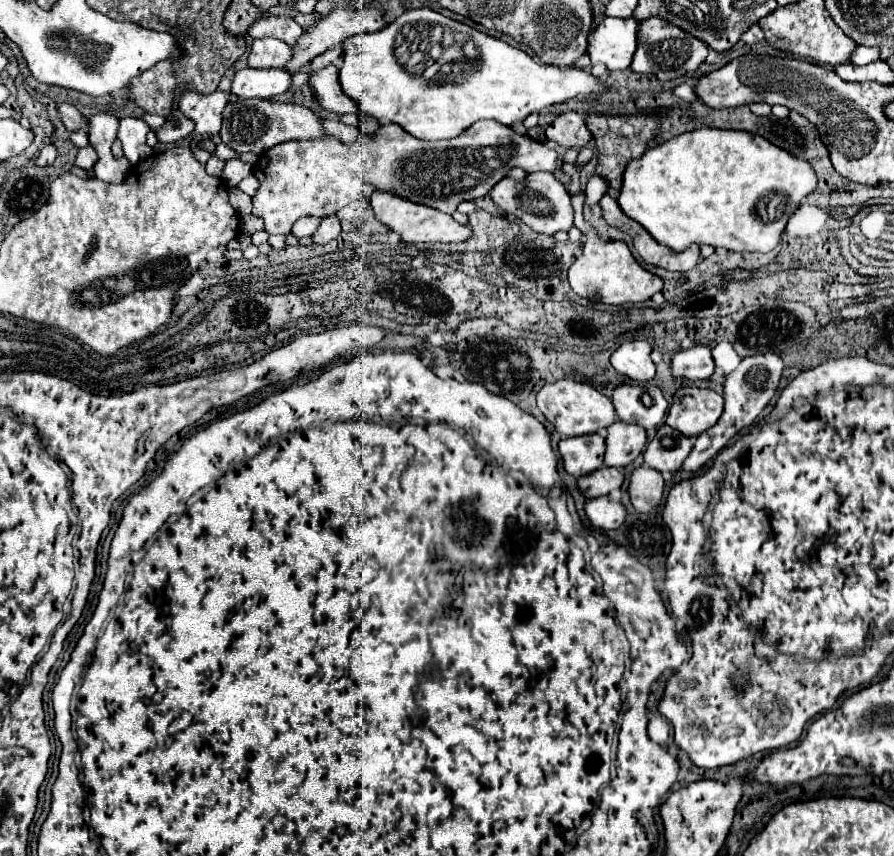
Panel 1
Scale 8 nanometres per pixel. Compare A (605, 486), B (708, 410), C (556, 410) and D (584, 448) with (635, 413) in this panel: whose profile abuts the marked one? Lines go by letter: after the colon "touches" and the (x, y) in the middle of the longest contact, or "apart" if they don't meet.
A: apart
B: touches (666, 414)
C: touches (614, 407)
D: apart

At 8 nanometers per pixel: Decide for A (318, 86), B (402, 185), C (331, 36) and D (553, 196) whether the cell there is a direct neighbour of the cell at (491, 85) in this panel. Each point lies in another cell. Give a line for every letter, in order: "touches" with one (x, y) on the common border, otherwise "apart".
A: touches (345, 92)
B: touches (445, 138)
C: touches (365, 32)
D: apart

